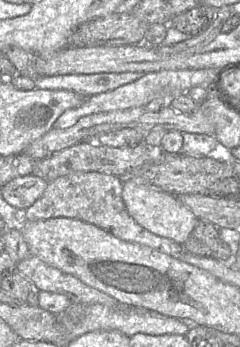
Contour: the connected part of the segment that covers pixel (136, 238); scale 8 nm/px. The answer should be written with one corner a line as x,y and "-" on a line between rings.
72,172
48,182
42,196
21,212
25,221
65,217
94,224
117,238
148,246
171,257
182,259
183,245
158,236
132,218
122,197
123,185
119,177
100,172

